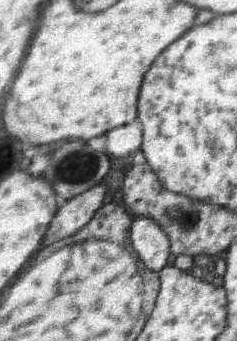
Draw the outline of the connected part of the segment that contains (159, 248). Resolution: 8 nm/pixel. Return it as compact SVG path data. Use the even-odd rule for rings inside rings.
M134 216L130 229L130 239L144 267L150 271L159 271L172 260L170 239L151 218Z

